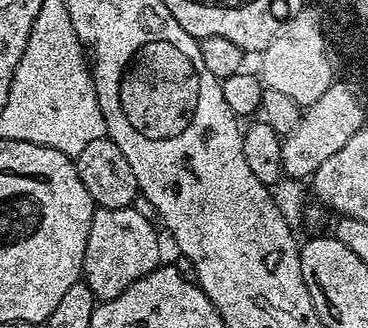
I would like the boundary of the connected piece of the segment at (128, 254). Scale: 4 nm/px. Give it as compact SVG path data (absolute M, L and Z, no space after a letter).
M132 205L125 209L96 207L93 225L89 229L89 241L85 241L85 261L82 282L93 289L96 300L121 297L133 281L141 281L161 266L159 259L159 235L155 227Z

